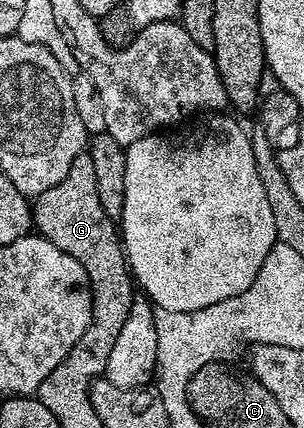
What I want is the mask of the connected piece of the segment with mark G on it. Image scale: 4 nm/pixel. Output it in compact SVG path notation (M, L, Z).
M90 153L78 154L73 164L69 164L69 172L65 180L61 180L61 184L53 184L53 188L37 195L33 202L33 226L38 237L49 240L49 244L73 256L73 260L77 260L77 264L81 264L81 268L85 268L87 273L91 285L91 323L89 328L85 328L81 340L77 340L72 351L75 354L77 390L88 390L92 380L106 375L109 352L113 352L113 344L121 332L121 324L125 324L125 319L129 316L129 308L137 297L137 286L127 265L127 255L123 253L120 231L112 218L105 216L105 208L101 208L101 200L97 200L97 176L93 172Z

